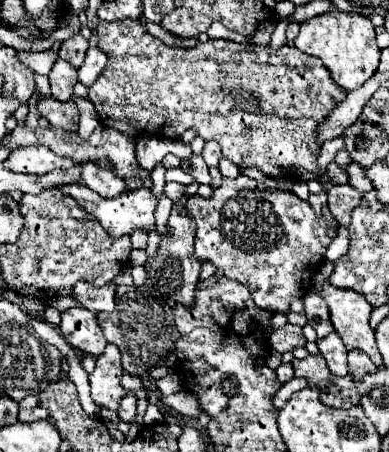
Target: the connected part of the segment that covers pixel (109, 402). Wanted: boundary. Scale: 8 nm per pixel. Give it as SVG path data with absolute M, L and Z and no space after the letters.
M108 344L104 354L96 358L96 368L90 374L90 386L92 386L92 400L98 408L116 410L122 396L128 392L120 386L122 376L122 364L120 364L120 352L114 344Z

